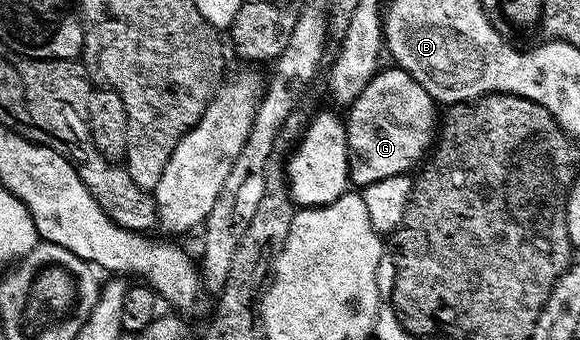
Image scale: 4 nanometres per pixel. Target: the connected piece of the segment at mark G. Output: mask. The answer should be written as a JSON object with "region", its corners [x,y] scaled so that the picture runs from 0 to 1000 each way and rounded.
{"region":[[[684,194],[653,203],[602,309],[595,371],[602,441],[602,532],[629,553],[641,538],[700,512],[733,462],[748,412],[752,306],[707,215]]]}

